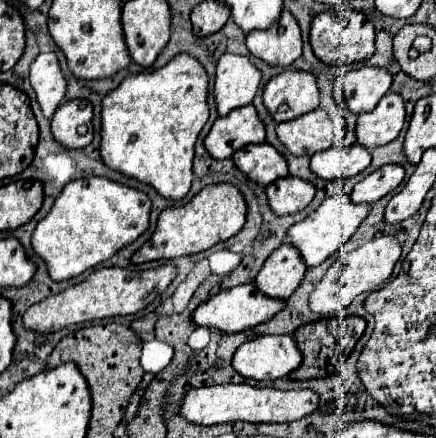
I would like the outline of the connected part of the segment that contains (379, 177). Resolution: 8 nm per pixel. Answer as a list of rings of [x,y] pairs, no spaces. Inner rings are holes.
[[[386,164],[364,180],[360,180],[352,190],[352,200],[356,204],[374,204],[404,180],[404,168],[400,164]]]

